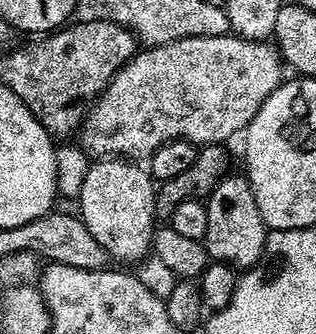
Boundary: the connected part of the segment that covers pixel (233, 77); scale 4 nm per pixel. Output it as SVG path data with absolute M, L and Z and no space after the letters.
M235 34L227 36L191 36L190 38L175 40L169 44L145 47L143 50L137 51L128 63L117 70L114 79L104 87L103 92L95 100L91 101L90 107L85 111L84 122L80 125L78 133L79 147L96 158L131 158L133 161L140 162L143 161L143 156L144 159L150 158L154 154L154 150L158 150L158 146L162 146L171 140L190 140L197 146L224 144L235 132L240 134L247 129L248 124L254 118L254 114L258 114L262 102L266 102L266 98L270 98L273 90L281 84L280 68L282 69L282 57L271 43L262 40L243 40L241 36Z

